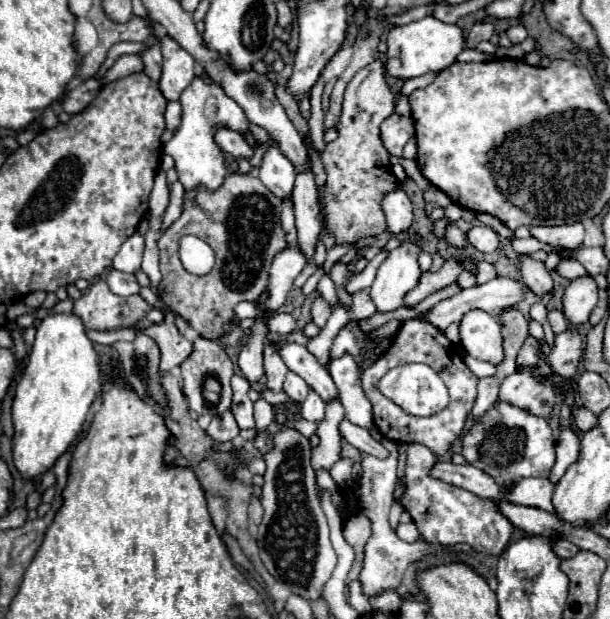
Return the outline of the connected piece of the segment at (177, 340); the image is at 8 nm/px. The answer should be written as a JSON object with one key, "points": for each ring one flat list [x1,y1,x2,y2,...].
{"points":[[167,310,165,314,167,318,161,324,153,324,147,328,147,334,151,334,151,338,155,338,155,342,159,342,161,348,161,366,159,366,161,374,171,370,173,366,179,366,193,352,193,344,187,338,179,336,175,316]]}

